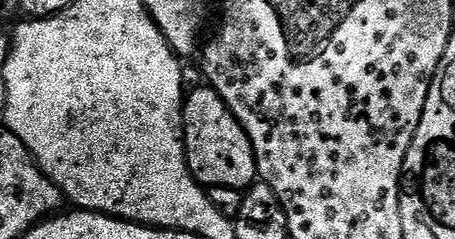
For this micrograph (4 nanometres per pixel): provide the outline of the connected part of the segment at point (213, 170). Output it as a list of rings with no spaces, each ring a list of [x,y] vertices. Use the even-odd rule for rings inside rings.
[[[201,86],[185,97],[182,105],[182,127],[186,138],[186,165],[195,180],[203,186],[232,186],[243,190],[255,183],[258,163],[254,147],[242,123],[230,113],[220,94],[209,86]]]

